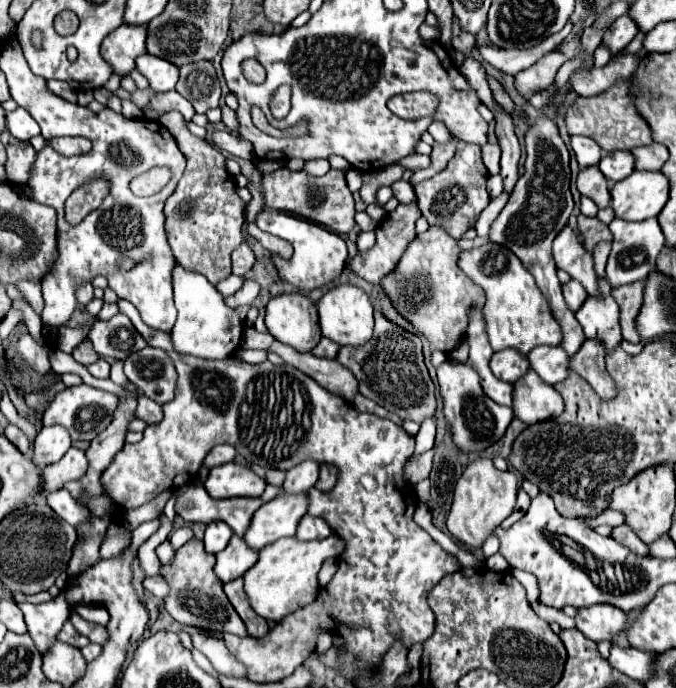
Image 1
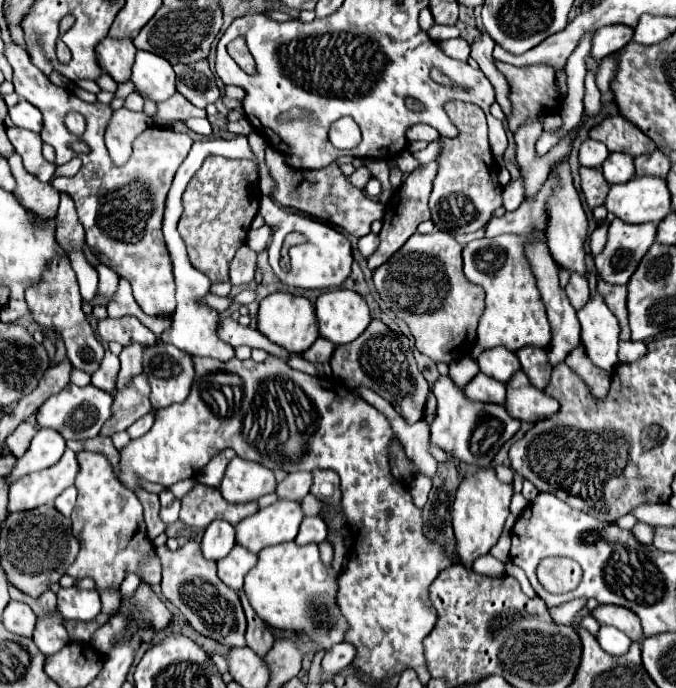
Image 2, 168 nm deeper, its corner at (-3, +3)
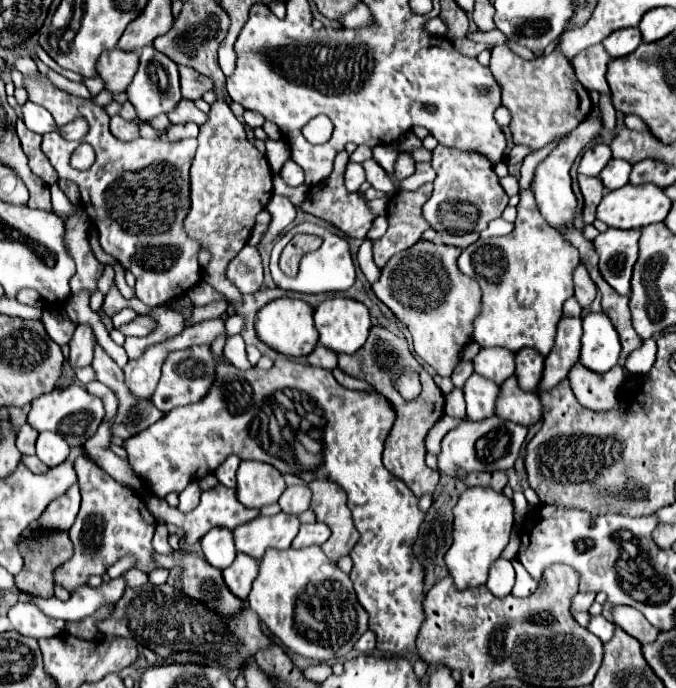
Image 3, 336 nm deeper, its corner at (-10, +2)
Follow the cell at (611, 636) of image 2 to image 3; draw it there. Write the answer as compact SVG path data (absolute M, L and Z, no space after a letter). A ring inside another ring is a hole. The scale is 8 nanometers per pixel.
M600 614L600 616L590 616L588 630L590 630L592 634L596 634L602 642L608 642L608 640L614 636L614 624L608 622L602 614Z

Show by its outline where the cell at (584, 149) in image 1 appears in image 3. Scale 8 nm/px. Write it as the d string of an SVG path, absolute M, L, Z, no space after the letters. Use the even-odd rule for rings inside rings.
M594 144L592 148L588 148L582 154L582 160L580 160L580 166L578 166L578 174L598 176L602 172L602 168L608 164L610 158L612 158L610 146L606 146L606 144Z

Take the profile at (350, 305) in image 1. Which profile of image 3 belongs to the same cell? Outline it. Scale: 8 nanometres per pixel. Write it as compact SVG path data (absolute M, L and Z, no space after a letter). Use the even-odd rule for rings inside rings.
M352 298L324 300L314 310L314 322L320 334L320 344L344 354L362 348L372 326L368 308Z

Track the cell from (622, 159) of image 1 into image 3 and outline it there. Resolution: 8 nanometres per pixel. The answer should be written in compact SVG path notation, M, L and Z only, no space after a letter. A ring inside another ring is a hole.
M610 160L604 166L604 172L600 172L600 180L606 190L618 190L624 184L628 184L630 170L632 166L626 160Z

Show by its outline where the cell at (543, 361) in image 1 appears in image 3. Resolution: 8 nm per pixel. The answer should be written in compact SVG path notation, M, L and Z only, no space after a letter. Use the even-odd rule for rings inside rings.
M524 348L524 350L516 352L514 360L516 360L514 376L518 378L518 386L526 392L534 392L542 378L544 356L540 356L534 348Z

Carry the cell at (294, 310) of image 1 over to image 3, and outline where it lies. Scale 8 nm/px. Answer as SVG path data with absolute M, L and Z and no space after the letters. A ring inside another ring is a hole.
M278 298L268 302L264 308L260 308L256 312L256 332L258 338L270 346L272 350L276 350L278 354L284 356L308 356L316 344L318 344L318 332L314 328L314 318L312 318L314 310L310 308L310 304L302 302L302 300L292 300L292 298Z

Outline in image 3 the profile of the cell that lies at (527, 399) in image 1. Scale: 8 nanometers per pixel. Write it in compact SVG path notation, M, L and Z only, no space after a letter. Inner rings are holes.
M510 376L500 386L500 394L494 406L494 416L522 426L532 426L542 418L542 404L536 392L524 392L516 384L516 378Z

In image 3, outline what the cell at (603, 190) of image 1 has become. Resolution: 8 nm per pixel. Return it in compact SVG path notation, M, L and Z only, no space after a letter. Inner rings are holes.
M578 176L580 192L584 196L584 208L582 208L582 218L586 224L592 224L596 218L596 204L604 196L604 186L598 178L588 178L588 176Z

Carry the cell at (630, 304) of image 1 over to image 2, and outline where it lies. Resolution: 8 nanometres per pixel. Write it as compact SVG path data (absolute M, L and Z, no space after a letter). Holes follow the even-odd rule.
M597 279L597 287L599 287L605 303L613 311L613 315L619 319L621 341L629 341L631 339L631 329L629 329L629 321L627 321L627 287L609 285L601 279Z

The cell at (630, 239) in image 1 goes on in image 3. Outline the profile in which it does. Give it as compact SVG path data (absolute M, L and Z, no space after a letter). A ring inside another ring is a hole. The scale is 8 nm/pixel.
M608 228L592 240L594 250L600 256L598 266L602 278L622 296L630 294L632 266L638 258L638 238L640 230Z

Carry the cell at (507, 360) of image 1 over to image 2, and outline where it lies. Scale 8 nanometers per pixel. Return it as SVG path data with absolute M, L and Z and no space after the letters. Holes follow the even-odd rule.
M495 347L495 349L485 349L483 355L477 359L481 371L497 381L507 383L511 375L521 369L521 363L517 355L505 347Z

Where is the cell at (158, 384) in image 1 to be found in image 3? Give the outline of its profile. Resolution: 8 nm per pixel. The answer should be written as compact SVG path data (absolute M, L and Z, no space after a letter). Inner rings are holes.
M206 344L190 346L186 350L178 350L178 352L170 352L164 366L162 366L162 378L152 394L152 402L162 412L170 412L172 408L194 404L194 402L202 400L208 394L208 390L216 378L216 364L218 364L218 360L212 354L210 346L206 346Z

